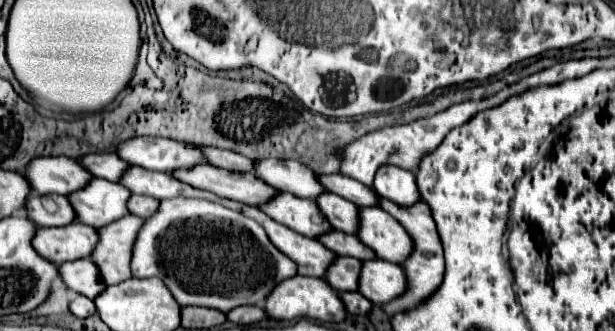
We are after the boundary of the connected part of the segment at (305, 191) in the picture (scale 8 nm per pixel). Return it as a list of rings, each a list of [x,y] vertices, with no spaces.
[[[258,160],[254,174],[280,192],[290,192],[298,198],[314,200],[320,194],[328,192],[324,186],[320,186],[318,174],[296,160]]]

